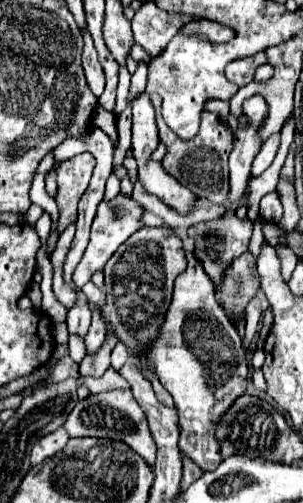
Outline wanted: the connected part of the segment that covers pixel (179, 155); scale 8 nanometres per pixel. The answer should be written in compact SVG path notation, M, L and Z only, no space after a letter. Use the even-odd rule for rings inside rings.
M150 94L150 99L155 109L159 140L166 144L166 156L162 160L164 170L182 186L190 188L198 198L210 200L214 204L224 204L228 194L228 154L234 148L234 132L218 114L204 112L198 136L192 140L182 140L164 124L161 114L162 98L158 94Z

